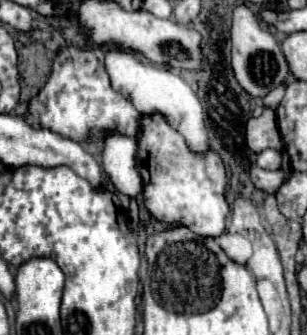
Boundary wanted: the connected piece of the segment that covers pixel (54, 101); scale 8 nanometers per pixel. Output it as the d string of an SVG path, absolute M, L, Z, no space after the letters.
M64 45L52 61L52 73L42 91L28 103L28 113L36 129L50 129L72 141L82 141L80 135L102 135L108 131L138 139L142 115L134 105L110 87L104 65L92 51Z

